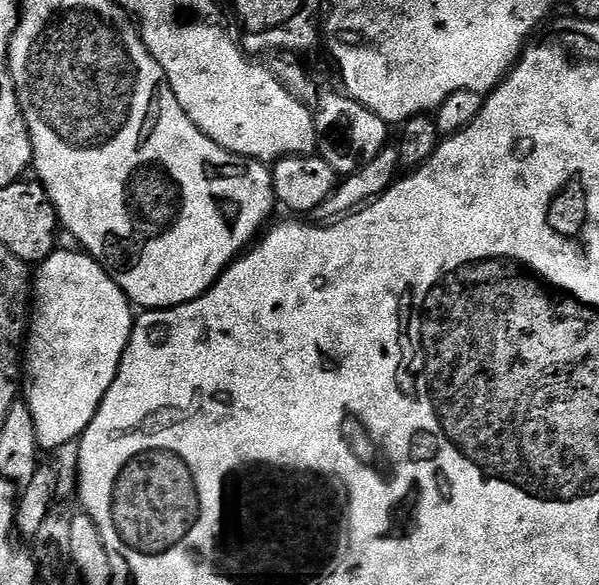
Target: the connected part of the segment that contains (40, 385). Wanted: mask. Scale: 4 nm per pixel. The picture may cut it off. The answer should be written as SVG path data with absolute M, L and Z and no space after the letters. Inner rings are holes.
M56 250L52 252L49 259L38 265L37 271L33 276L33 324L35 320L35 333L32 336L30 333L25 340L25 359L21 364L21 388L25 393L25 402L33 414L33 424L37 426L37 442L40 449L43 450L47 450L47 448L56 450L70 440L79 440L82 437L84 430L90 426L91 420L97 414L97 410L101 406L109 386L113 386L113 382L117 378L119 363L127 349L127 343L131 337L131 329L133 327L133 315L131 316L133 305L128 300L127 295L119 289L119 285L116 284L110 272L99 261L88 256L86 252L82 250L75 251L62 252L62 250Z

